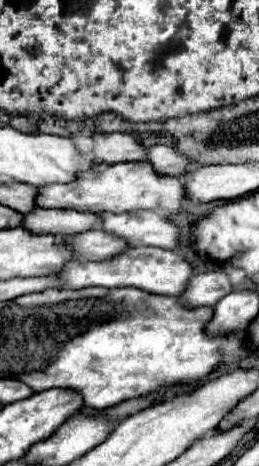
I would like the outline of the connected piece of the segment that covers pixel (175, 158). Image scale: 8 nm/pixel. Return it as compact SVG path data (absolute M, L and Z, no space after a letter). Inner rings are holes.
M150 146L146 160L158 174L170 174L180 178L190 170L190 158L172 146Z

